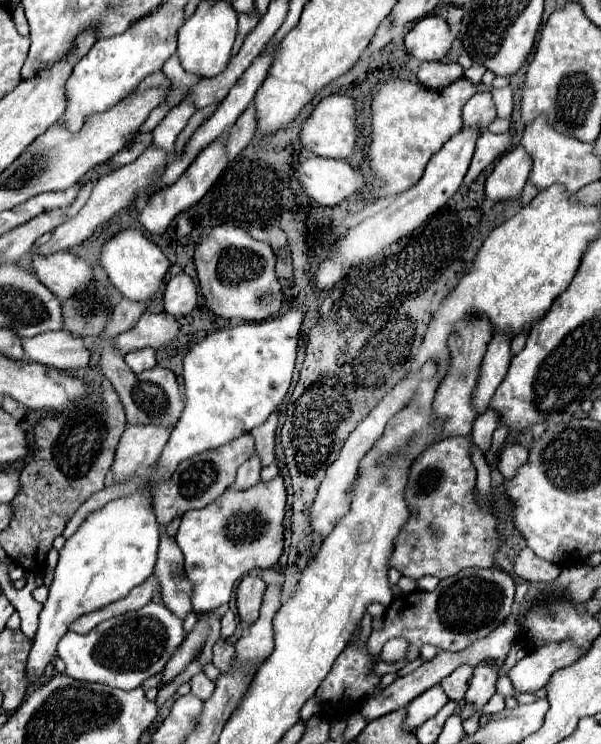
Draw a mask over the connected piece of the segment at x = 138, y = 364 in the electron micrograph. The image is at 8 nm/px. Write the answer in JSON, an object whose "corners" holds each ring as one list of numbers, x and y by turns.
{"corners":[[141,348,141,350,129,352,129,354,125,356,125,362,129,364,131,370,143,372,143,370,153,368,153,366,157,364,157,360,155,360,155,350,151,350,151,348]]}

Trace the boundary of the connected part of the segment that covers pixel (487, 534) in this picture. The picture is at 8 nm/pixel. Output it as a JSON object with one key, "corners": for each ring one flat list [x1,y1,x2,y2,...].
{"corners":[[451,436,429,446,411,466,405,486,409,520,401,528,389,566,419,580,421,576,449,578,463,568,489,568,497,552,497,520,481,512,471,498,475,488,475,468,469,458,471,440]]}

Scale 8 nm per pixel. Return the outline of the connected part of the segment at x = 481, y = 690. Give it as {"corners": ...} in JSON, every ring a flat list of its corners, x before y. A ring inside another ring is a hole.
{"corners":[[491,664,475,666,469,690,465,694,465,702,471,704,471,708,473,708,471,716,479,716,483,712,483,706,495,694,495,682,497,682,497,668,495,666,491,666]]}

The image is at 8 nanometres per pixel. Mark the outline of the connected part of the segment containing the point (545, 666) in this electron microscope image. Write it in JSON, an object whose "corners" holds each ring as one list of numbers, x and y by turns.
{"corners":[[569,642,545,644,527,654,509,670,509,680,517,694,533,694,543,688,555,670,573,664,579,658,579,652]]}

